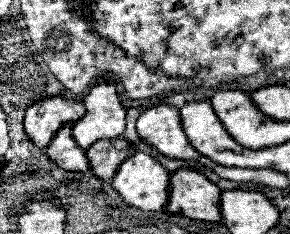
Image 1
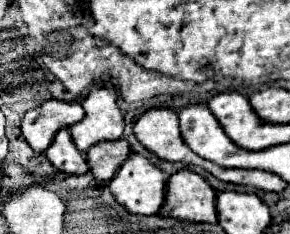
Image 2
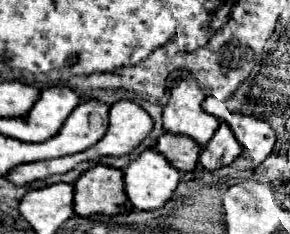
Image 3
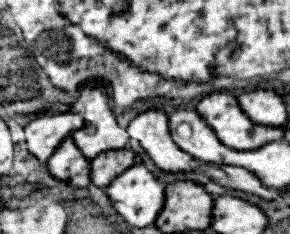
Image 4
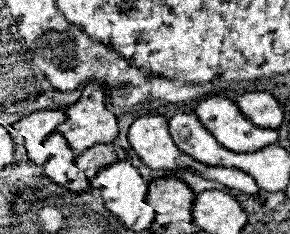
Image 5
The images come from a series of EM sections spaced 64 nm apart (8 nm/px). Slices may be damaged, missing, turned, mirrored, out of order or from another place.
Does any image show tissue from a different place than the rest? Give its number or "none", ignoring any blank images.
none

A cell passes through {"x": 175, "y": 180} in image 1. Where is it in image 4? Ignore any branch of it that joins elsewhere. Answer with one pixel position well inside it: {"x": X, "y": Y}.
{"x": 188, "y": 207}

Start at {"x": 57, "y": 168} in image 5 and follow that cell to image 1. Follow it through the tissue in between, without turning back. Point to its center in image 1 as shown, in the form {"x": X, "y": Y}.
{"x": 64, "y": 151}

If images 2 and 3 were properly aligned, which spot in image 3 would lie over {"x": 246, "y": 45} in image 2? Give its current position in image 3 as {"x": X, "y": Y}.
{"x": 39, "y": 36}

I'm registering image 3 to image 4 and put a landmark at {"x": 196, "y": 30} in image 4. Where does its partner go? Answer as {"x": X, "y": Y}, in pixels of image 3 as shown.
{"x": 83, "y": 24}

